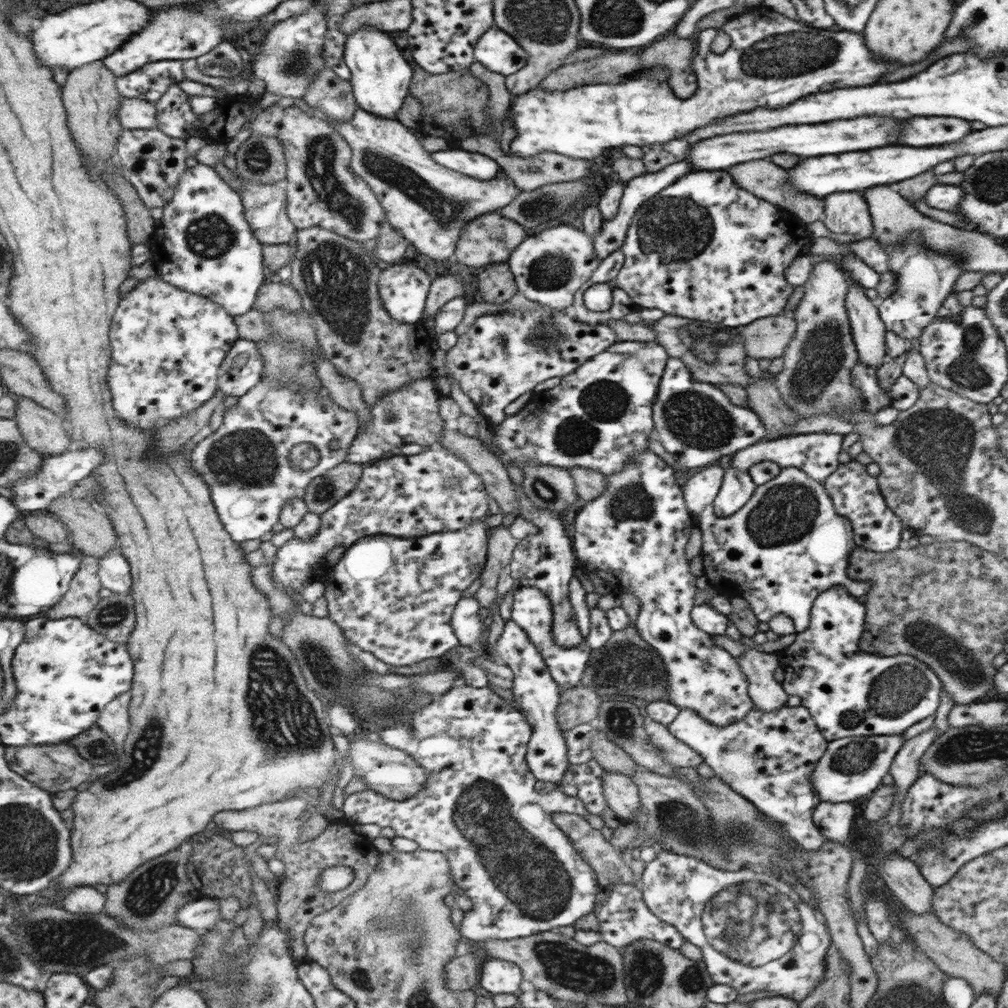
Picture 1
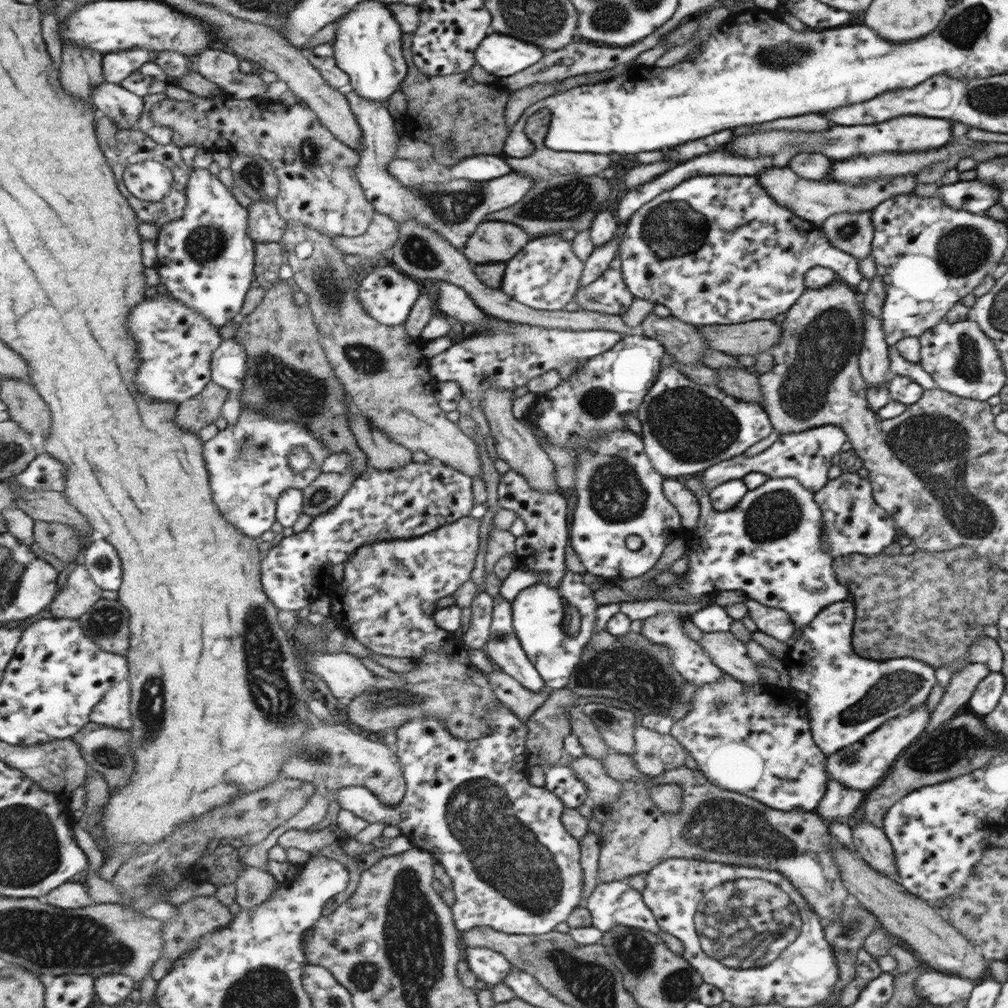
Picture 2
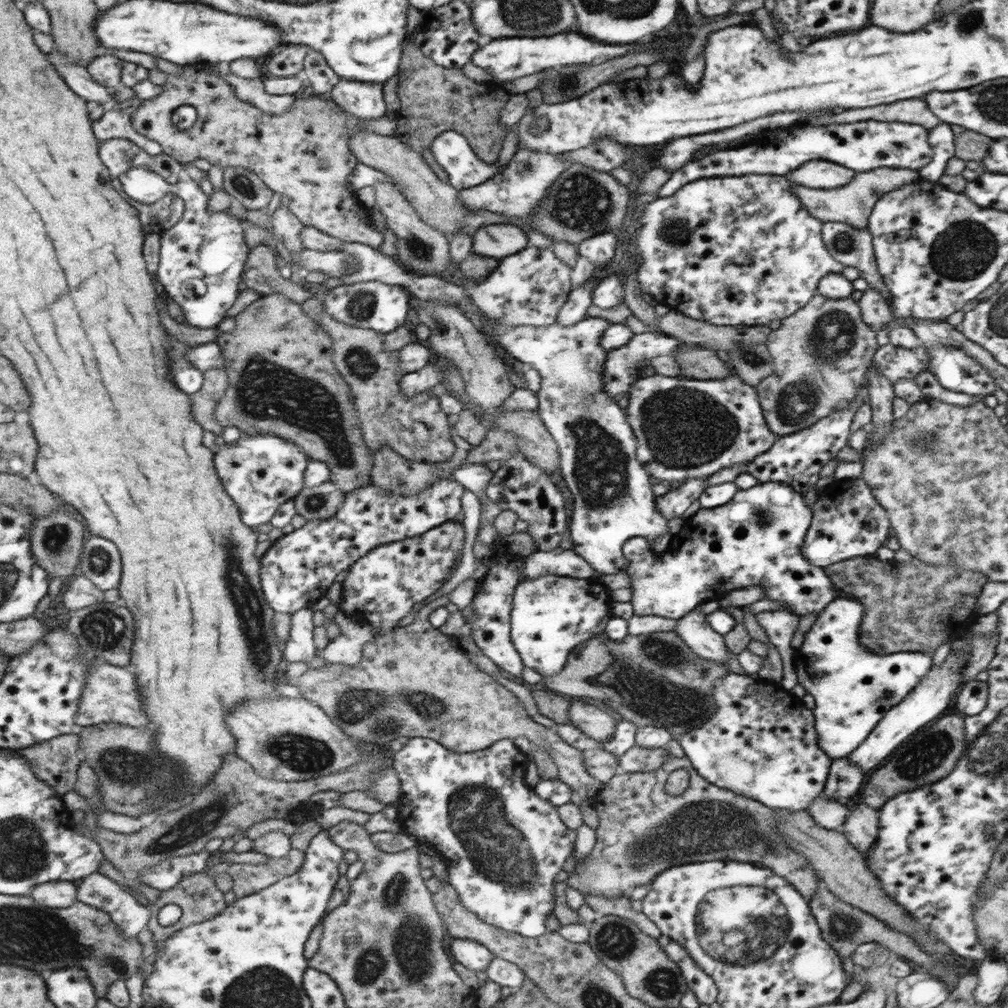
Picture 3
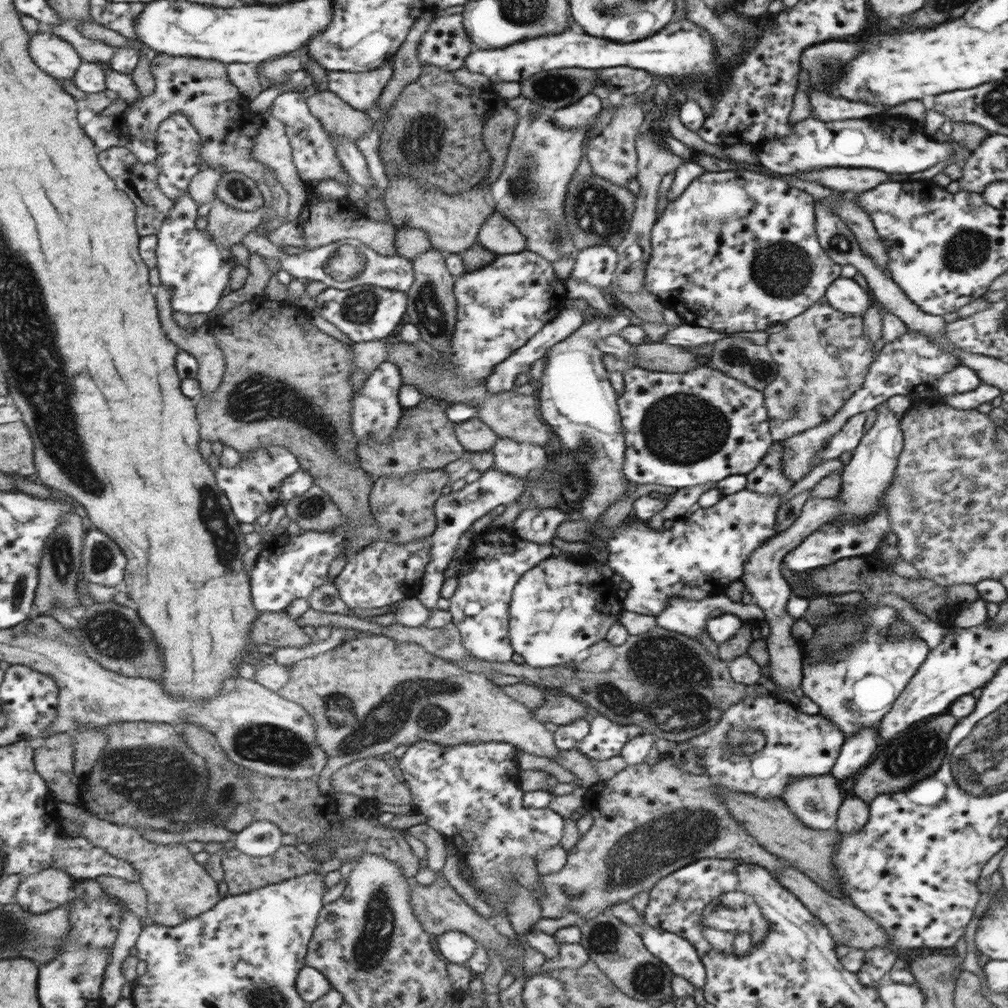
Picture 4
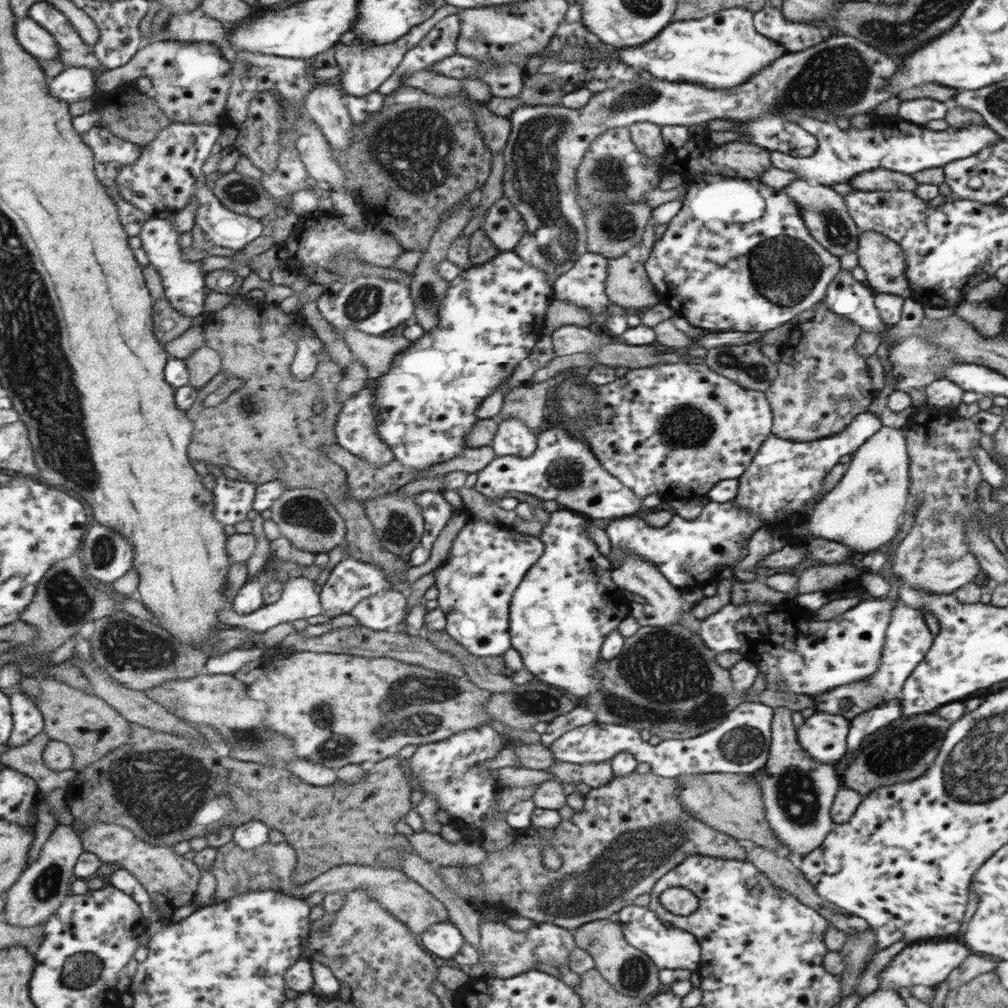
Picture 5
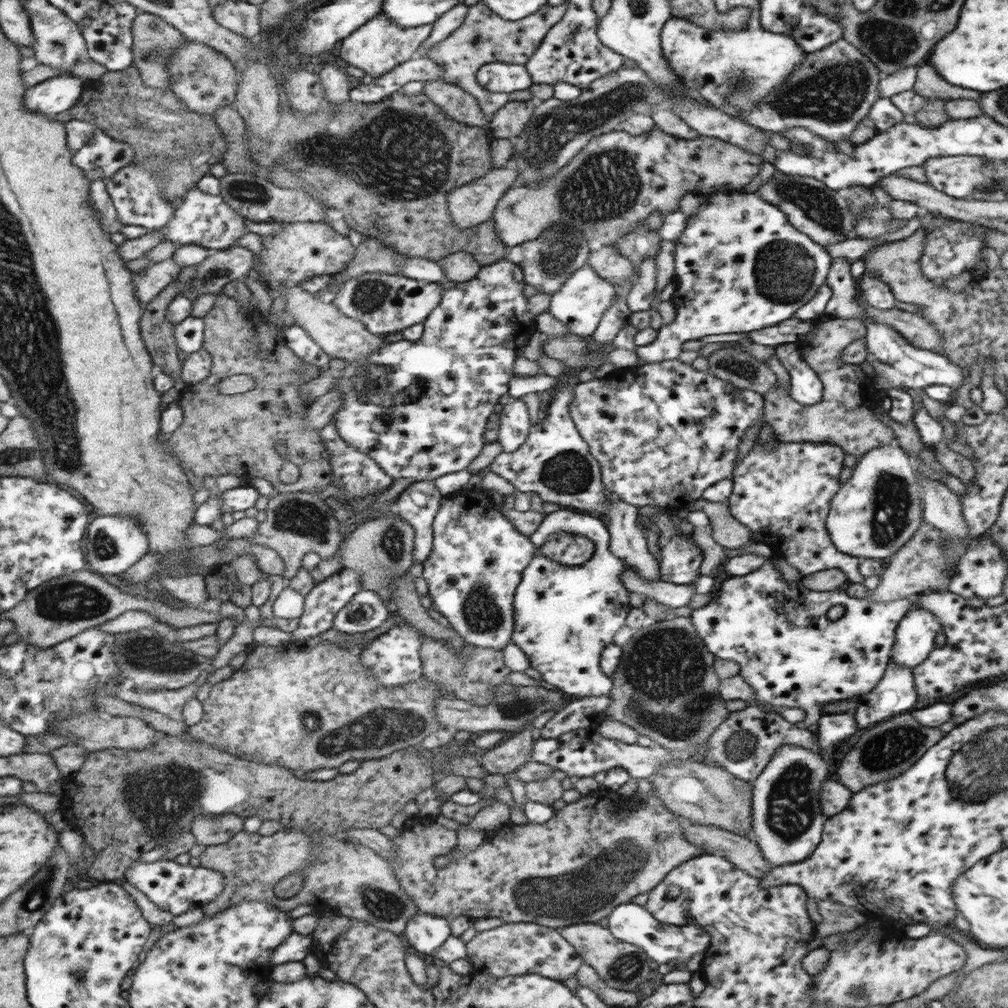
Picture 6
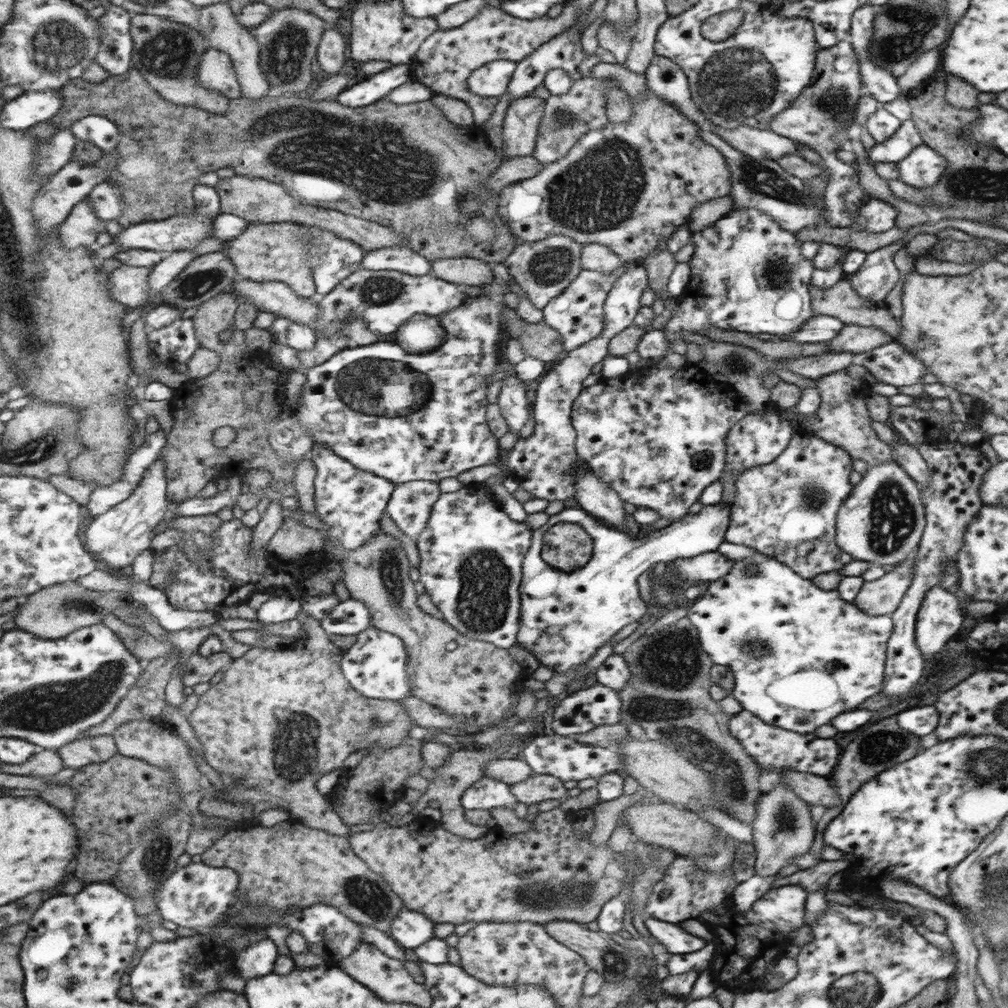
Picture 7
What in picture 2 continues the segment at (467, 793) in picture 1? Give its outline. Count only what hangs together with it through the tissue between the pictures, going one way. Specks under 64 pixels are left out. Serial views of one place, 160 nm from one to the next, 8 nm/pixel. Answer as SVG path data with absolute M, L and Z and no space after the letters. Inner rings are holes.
M503 704L497 705L485 715L488 725L492 731L487 736L475 738L473 740L459 740L444 728L444 724L436 718L416 717L408 720L402 726L395 730L396 741L393 749L396 753L401 766L401 773L404 774L405 780L405 799L401 799L399 803L383 804L374 793L369 792L367 788L356 784L350 784L345 787L329 791L326 797L333 802L336 800L340 808L345 808L360 816L368 824L385 821L386 826L396 826L400 834L407 837L413 847L425 849L425 852L432 853L436 857L445 874L450 878L452 891L454 894L454 903L452 904L453 920L456 921L456 928L468 931L470 928L480 926L489 927L493 930L504 932L512 935L545 935L554 930L554 926L563 922L567 918L567 914L573 910L573 906L579 904L579 896L581 896L581 868L580 867L580 843L575 840L560 820L561 814L564 812L564 803L560 797L555 796L543 787L533 788L533 785L527 784L527 752L525 752L525 724L523 724L511 711L509 707Z

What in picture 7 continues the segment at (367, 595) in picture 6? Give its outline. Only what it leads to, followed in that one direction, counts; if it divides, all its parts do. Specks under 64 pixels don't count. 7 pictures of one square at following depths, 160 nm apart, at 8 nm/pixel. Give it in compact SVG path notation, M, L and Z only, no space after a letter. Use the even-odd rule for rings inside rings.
M350 597L341 601L339 606L333 609L332 614L322 620L321 626L329 634L358 635L371 627L369 619L370 616L364 604L360 600Z

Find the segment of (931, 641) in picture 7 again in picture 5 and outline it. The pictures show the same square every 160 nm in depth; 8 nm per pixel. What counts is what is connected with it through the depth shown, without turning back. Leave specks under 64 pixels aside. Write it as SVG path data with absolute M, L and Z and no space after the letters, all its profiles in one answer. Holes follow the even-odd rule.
M899 605L892 610L890 624L887 629L887 636L884 638L884 647L881 648L880 664L877 665L877 671L873 676L857 681L857 683L843 684L836 688L831 688L831 691L811 697L815 710L827 712L835 716L843 716L851 722L852 718L873 708L875 704L887 702L887 700L899 699L901 695L901 687L907 676L911 674L913 668L923 660L927 652L927 648L931 646L933 636L929 634L923 616L919 614L919 610L907 605ZM847 699L851 701L851 708L847 712L842 712L839 708L841 700Z

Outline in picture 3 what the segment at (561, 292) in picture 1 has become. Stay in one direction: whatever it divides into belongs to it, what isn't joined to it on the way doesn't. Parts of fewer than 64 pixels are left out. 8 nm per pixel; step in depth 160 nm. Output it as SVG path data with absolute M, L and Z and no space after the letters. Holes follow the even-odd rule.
M528 244L523 251L516 252L499 259L499 264L481 281L464 280L463 293L471 298L471 305L475 307L482 316L502 322L506 326L519 326L520 324L531 326L549 326L556 320L559 310L567 302L567 292L572 291L571 282L572 268L559 262L547 248L537 248Z

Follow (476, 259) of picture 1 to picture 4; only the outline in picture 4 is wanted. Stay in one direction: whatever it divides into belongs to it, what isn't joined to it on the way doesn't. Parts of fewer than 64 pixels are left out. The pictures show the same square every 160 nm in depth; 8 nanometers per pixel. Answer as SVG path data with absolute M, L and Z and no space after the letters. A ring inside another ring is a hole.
M495 211L483 222L476 241L496 255L515 254L525 248L525 239L520 230Z

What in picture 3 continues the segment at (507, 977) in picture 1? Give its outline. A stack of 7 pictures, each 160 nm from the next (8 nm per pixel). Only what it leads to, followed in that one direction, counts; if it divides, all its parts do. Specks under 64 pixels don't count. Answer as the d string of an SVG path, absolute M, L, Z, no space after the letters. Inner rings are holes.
M471 939L449 940L449 952L459 964L472 971L483 971L488 967L492 952Z

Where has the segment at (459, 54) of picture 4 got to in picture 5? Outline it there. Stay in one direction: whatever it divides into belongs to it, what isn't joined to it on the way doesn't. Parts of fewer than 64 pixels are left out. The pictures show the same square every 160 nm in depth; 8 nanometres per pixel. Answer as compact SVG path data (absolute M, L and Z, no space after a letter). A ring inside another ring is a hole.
M452 14L436 22L427 32L426 35L404 54L403 62L399 64L395 71L392 72L391 78L385 79L379 86L379 93L384 96L393 92L401 86L400 82L412 72L417 72L429 68L434 62L443 60L448 56L456 54L456 38L459 34L460 18L457 14Z

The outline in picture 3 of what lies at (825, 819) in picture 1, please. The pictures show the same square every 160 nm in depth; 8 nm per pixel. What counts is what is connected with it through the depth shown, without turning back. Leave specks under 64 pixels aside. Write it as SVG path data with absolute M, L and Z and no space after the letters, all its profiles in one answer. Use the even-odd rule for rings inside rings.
M847 756L836 758L828 772L827 783L824 785L823 794L826 797L851 805L851 796L859 792L864 783L865 775L857 766L853 766Z

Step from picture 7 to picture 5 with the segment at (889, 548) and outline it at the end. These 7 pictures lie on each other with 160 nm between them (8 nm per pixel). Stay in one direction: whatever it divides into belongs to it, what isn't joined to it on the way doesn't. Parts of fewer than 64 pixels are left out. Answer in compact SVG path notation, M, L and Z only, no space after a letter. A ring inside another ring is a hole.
M881 425L853 452L845 469L837 485L813 508L813 518L802 531L848 546L858 556L860 552L879 550L897 534L897 516L903 512L909 486L903 432Z

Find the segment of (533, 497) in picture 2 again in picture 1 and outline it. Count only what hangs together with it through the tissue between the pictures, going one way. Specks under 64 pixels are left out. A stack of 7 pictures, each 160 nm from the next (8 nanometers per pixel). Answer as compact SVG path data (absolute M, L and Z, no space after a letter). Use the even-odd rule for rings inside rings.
M519 486L514 488L514 492L516 492L516 498L518 498L518 516L530 522L534 531L524 539L518 540L506 570L513 578L514 584L519 587L532 586L545 593L553 608L551 632L553 644L561 646L561 648L573 648L573 646L581 644L584 638L577 630L574 612L568 597L568 582L571 580L572 572L575 569L573 564L575 564L576 559L571 543L565 535L565 531L563 531L558 513L533 506L523 488Z

